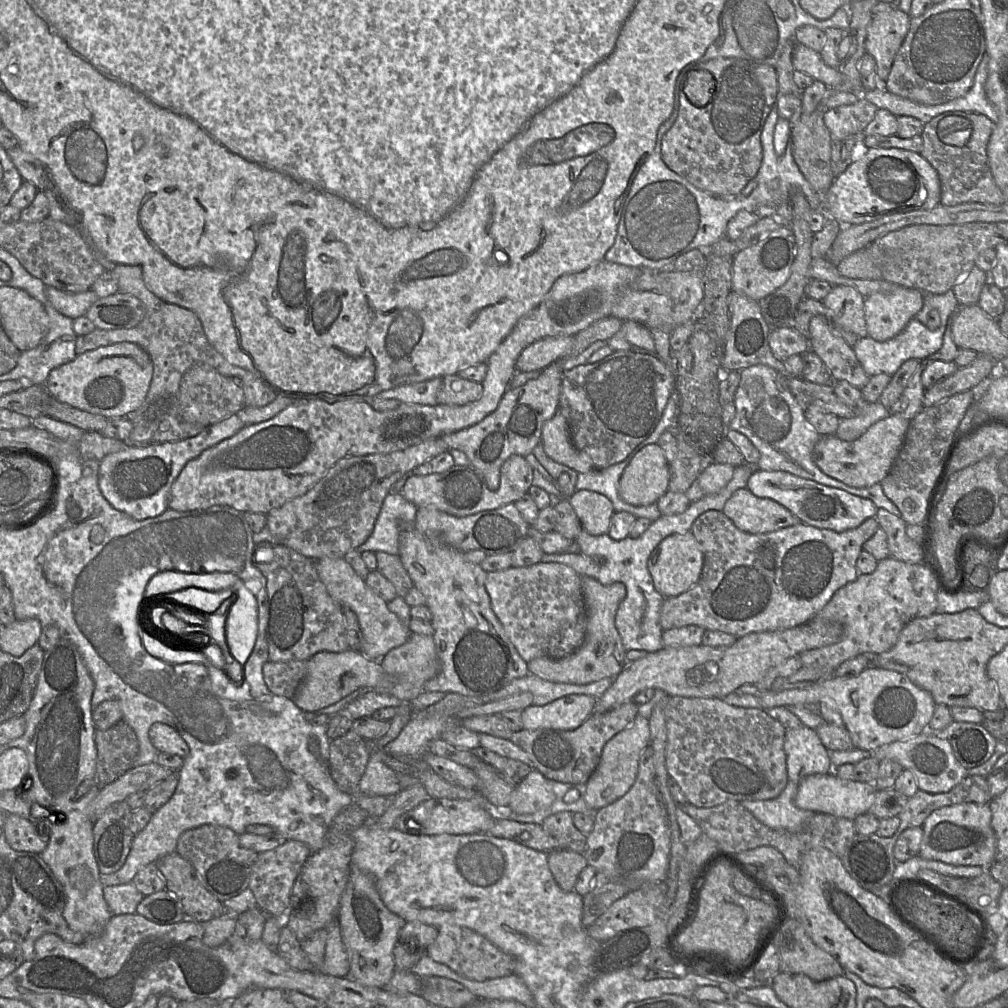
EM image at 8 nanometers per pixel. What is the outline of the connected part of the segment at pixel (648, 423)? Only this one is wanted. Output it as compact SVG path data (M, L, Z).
M613 351L595 363L563 372L558 410L567 421L573 445L595 468L605 469L625 460L639 443L653 433L674 391L675 375L657 355Z

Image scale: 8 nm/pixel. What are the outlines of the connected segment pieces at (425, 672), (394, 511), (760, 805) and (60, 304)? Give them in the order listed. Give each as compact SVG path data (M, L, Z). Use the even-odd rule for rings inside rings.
M412 633L404 644L390 650L379 662L386 673L397 679L397 684L388 694L402 702L410 702L424 692L424 683L441 671L441 662L436 652L433 635Z
M389 492L383 500L374 529L368 539L356 548L364 551L384 551L392 555L399 553L400 534L404 526L414 525L417 507L399 492Z
M788 781L785 789L776 798L740 802L766 826L796 833L801 831L804 825L817 813L796 806L797 788L797 783Z
M52 286L46 288L46 296L58 312L72 319L85 315L99 298L90 289L80 293L70 293Z

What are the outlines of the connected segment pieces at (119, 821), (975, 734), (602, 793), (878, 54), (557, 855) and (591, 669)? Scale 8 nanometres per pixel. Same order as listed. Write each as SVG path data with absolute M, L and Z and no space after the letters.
M124 800L112 804L94 821L93 850L102 875L119 870L130 852L135 836L130 828L131 812Z
M953 721L936 734L951 744L956 759L968 770L985 763L998 748L998 741L981 724Z
M637 715L628 727L615 734L604 745L599 763L585 783L585 801L590 808L599 810L629 790L638 773L640 755L648 744L650 744L649 720Z
M900 9L874 16L867 29L865 49L876 62L879 84L883 84L891 71L894 58L910 26L910 15Z
M556 849L548 853L549 869L564 891L574 890L578 876L587 864L584 853L567 849Z
M581 576L581 587L586 606L587 628L583 644L572 654L560 659L538 657L528 662L529 673L551 681L588 684L603 678L615 678L626 666L626 649L615 626L619 604L626 596L622 582L604 585L593 577Z

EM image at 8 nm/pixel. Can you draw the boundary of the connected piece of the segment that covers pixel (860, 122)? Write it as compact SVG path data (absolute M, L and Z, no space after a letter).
M860 97L855 103L823 109L823 118L831 138L841 142L850 135L864 135L878 108Z

